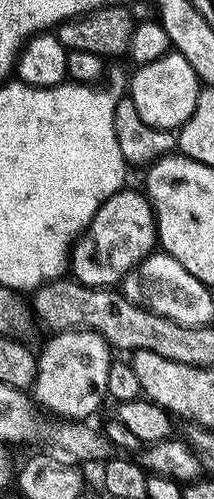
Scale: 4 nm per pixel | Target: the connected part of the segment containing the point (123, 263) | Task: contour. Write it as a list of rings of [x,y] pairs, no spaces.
[[[130,189],[118,191],[97,213],[97,217],[91,223],[89,230],[84,233],[79,242],[75,244],[69,260],[69,271],[74,282],[82,287],[102,287],[115,289],[122,284],[123,280],[143,264],[150,255],[156,254],[159,241],[159,224],[155,221],[155,209],[151,205],[146,194]]]

